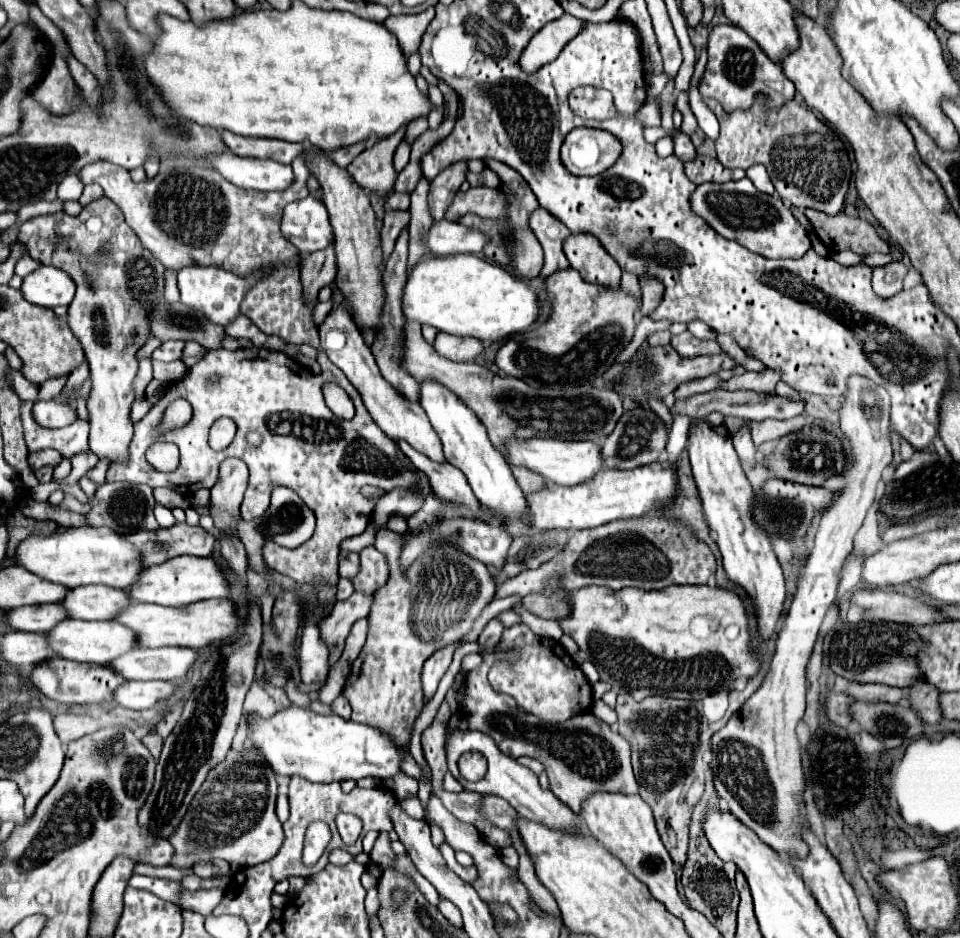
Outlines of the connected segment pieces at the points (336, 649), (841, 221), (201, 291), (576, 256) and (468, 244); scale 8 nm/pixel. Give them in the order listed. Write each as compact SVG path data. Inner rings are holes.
M354 592L348 600L336 602L334 608L328 612L328 616L318 620L320 634L330 648L330 666L340 658L344 640L346 640L352 624L356 620L368 616L372 602L374 602L374 594Z
M806 210L808 220L812 222L814 232L824 242L826 248L840 252L850 248L858 254L874 254L874 252L890 252L890 246L878 236L876 228L860 218L852 218L844 212L836 216L828 216L818 210Z
M192 266L186 270L178 270L178 288L180 288L180 300L188 308L202 312L210 322L228 326L240 316L240 302L246 294L248 284L252 284L254 278L236 278L234 274L228 274L226 270L220 268L202 268L202 266Z
M570 236L564 242L564 254L574 270L580 272L584 282L618 290L620 288L620 266L604 254L604 248L596 238Z
M450 220L434 222L424 236L424 246L434 256L448 256L448 254L462 254L462 252L480 254L486 242L488 238L480 230L466 228Z

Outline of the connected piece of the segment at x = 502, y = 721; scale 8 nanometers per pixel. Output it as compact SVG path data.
M518 650L506 652L484 652L484 662L470 670L466 676L466 700L464 712L468 726L490 734L496 746L512 758L532 756L540 760L546 768L552 792L574 812L580 814L582 802L596 792L620 792L620 794L638 794L638 782L630 764L630 744L618 732L612 732L606 722L598 722L590 712L580 712L566 722L544 722L534 714L518 708L516 700L508 694L496 692L488 682L488 670L496 660L516 662L520 658Z

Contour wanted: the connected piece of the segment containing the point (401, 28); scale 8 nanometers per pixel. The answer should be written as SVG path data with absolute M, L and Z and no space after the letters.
M428 8L424 14L418 16L400 16L400 18L388 16L384 20L384 26L396 36L404 58L410 58L414 52L418 52L420 38L426 26L432 22L432 18L434 18L434 8Z

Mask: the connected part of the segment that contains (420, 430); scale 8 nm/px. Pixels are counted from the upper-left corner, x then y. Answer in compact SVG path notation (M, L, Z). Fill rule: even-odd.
M336 306L326 320L320 324L320 346L328 354L328 358L346 374L346 378L352 382L352 386L362 396L362 402L366 410L370 412L372 420L388 434L392 440L406 440L410 446L426 454L428 458L436 462L444 462L444 454L440 450L440 440L436 438L436 432L432 430L428 418L424 416L424 410L418 402L410 402L404 394L400 394L390 382L386 382L376 366L376 360L366 346L360 330L356 330L356 324L352 322L352 316L344 306Z

